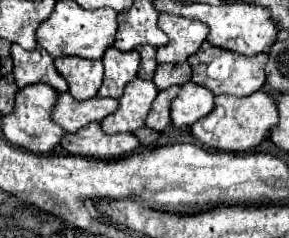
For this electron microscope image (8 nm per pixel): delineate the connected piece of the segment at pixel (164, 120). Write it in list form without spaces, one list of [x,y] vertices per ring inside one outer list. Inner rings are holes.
[[[171,86],[169,90],[161,90],[153,102],[153,108],[147,116],[147,126],[153,130],[163,130],[169,124],[169,106],[173,98],[181,92],[181,86]]]

